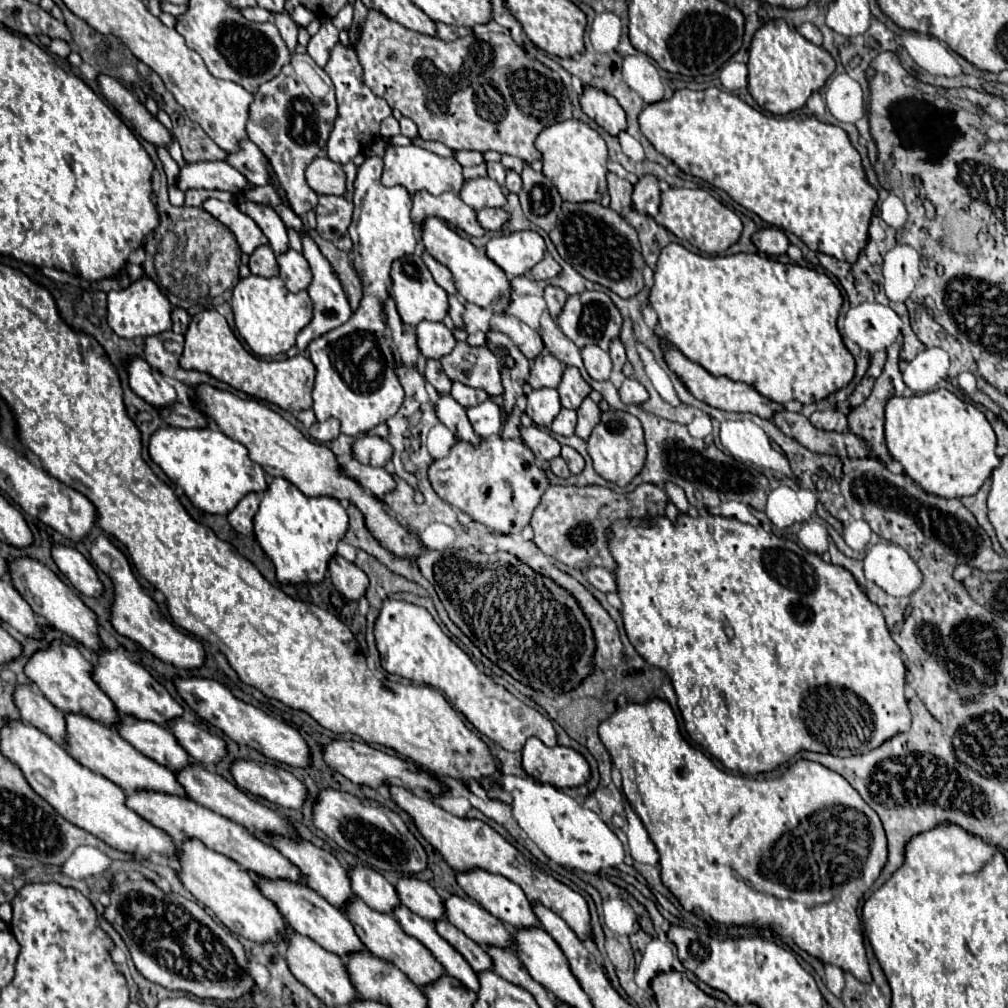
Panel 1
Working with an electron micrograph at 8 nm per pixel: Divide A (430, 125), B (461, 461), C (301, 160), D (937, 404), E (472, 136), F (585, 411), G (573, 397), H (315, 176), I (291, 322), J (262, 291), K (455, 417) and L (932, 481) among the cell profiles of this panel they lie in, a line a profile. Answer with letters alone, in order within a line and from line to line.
A E
B
C
D L
F
G
H
I J
K

